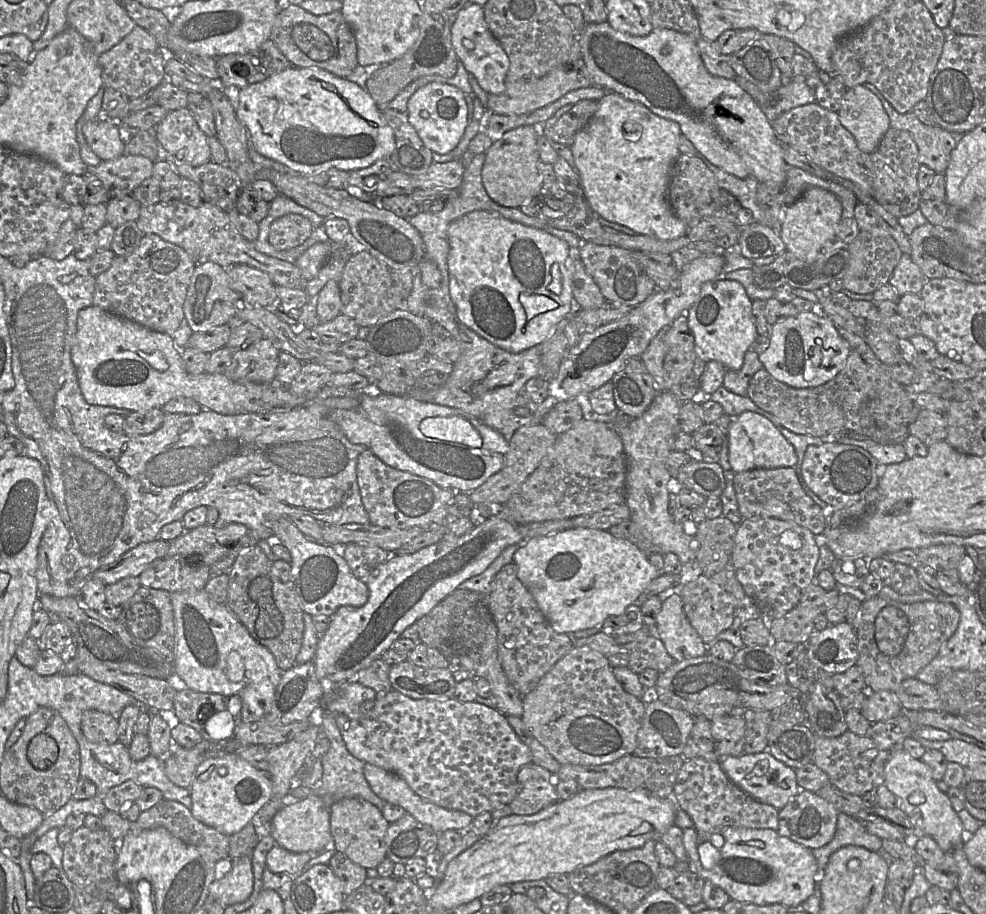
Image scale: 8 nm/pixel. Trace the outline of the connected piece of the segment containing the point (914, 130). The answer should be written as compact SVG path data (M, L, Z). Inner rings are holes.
M868 82L862 85L879 98L889 117L890 126L911 134L918 147L919 163L928 166L936 174L944 175L950 163L951 152L961 135L952 134L939 126L926 125L912 112L899 113L874 85Z

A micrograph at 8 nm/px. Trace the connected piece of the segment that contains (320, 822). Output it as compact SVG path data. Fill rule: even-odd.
M316 795L308 796L282 806L270 821L269 833L273 836L276 845L288 851L321 853L326 849L332 849L329 816L327 801Z

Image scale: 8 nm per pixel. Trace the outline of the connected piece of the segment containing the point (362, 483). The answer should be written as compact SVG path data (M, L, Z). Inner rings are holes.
M369 449L359 455L356 472L362 503L369 517L370 524L403 530L412 527L429 527L443 524L447 521L449 501L453 498L455 491L442 488L424 477L390 467Z

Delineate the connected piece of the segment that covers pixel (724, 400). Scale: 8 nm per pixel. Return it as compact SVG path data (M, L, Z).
M723 386L717 389L712 395L705 394L699 390L692 398L693 403L700 405L703 405L708 400L719 403L724 413L730 416L738 417L743 412L755 412L769 419L777 428L781 425L776 416L759 408L749 397L732 393Z

